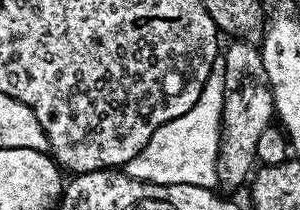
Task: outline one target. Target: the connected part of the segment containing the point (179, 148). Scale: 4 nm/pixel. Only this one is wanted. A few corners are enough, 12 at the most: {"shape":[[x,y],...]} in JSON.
{"shape":[[222,70],[125,164],[157,185],[219,187]]}

